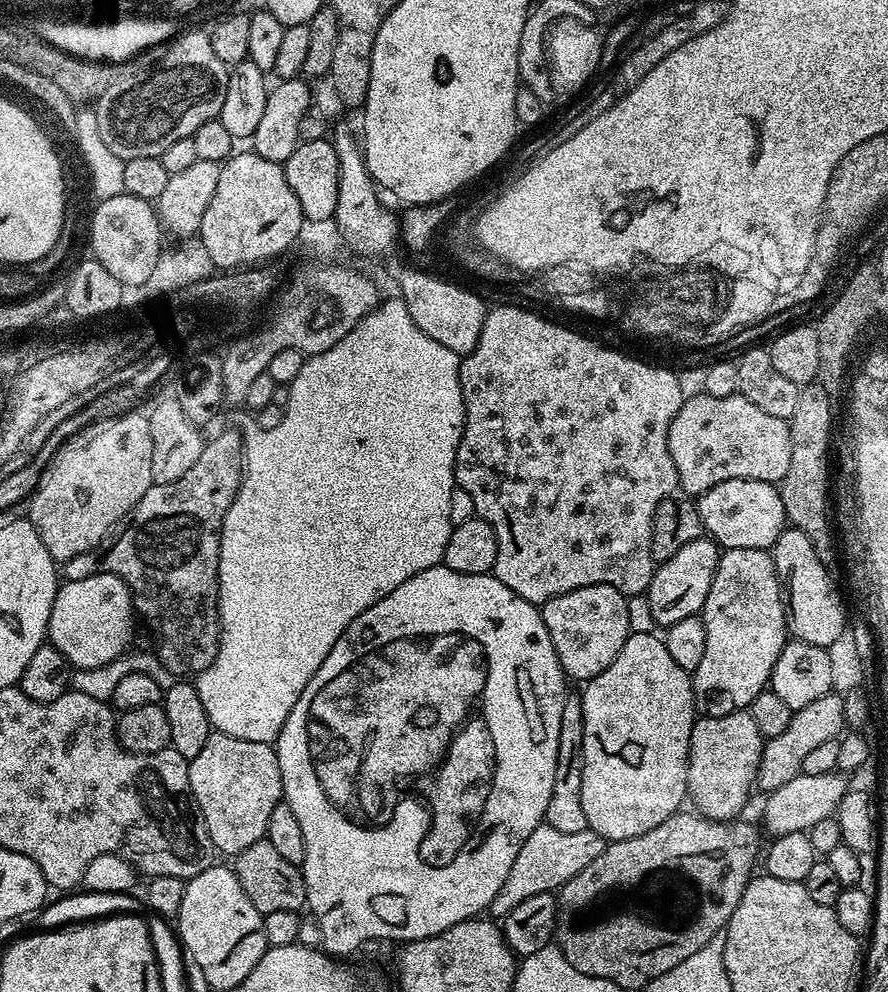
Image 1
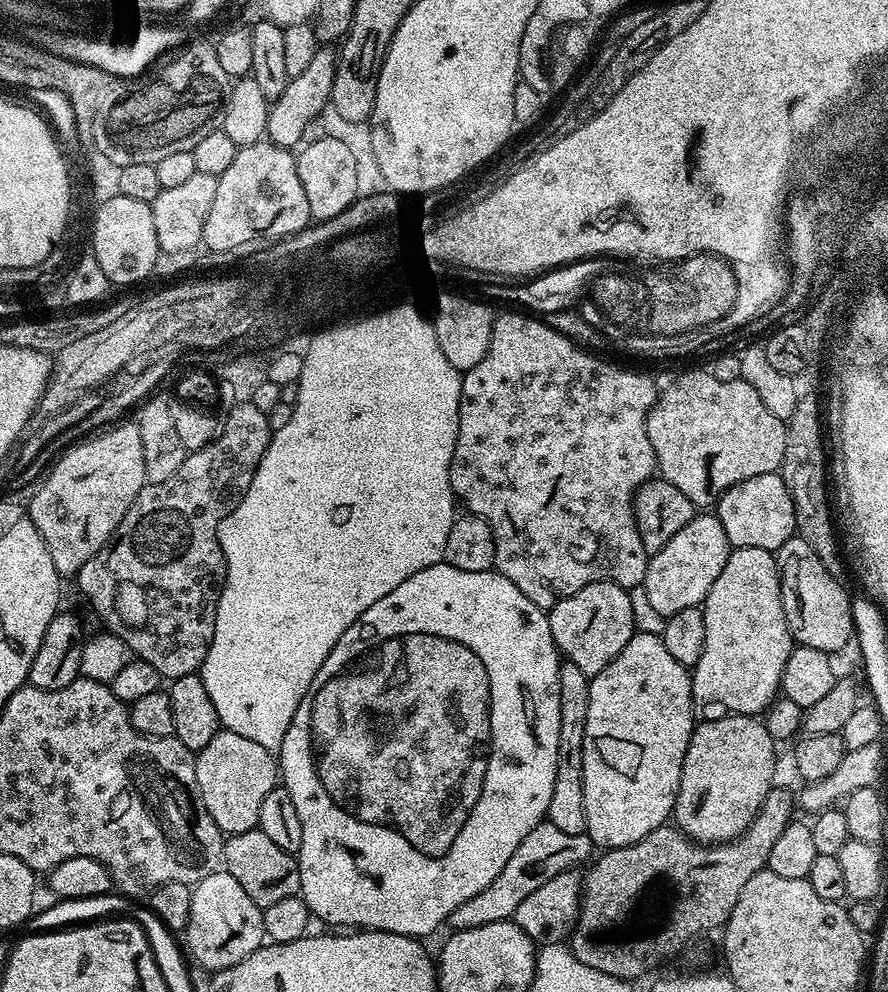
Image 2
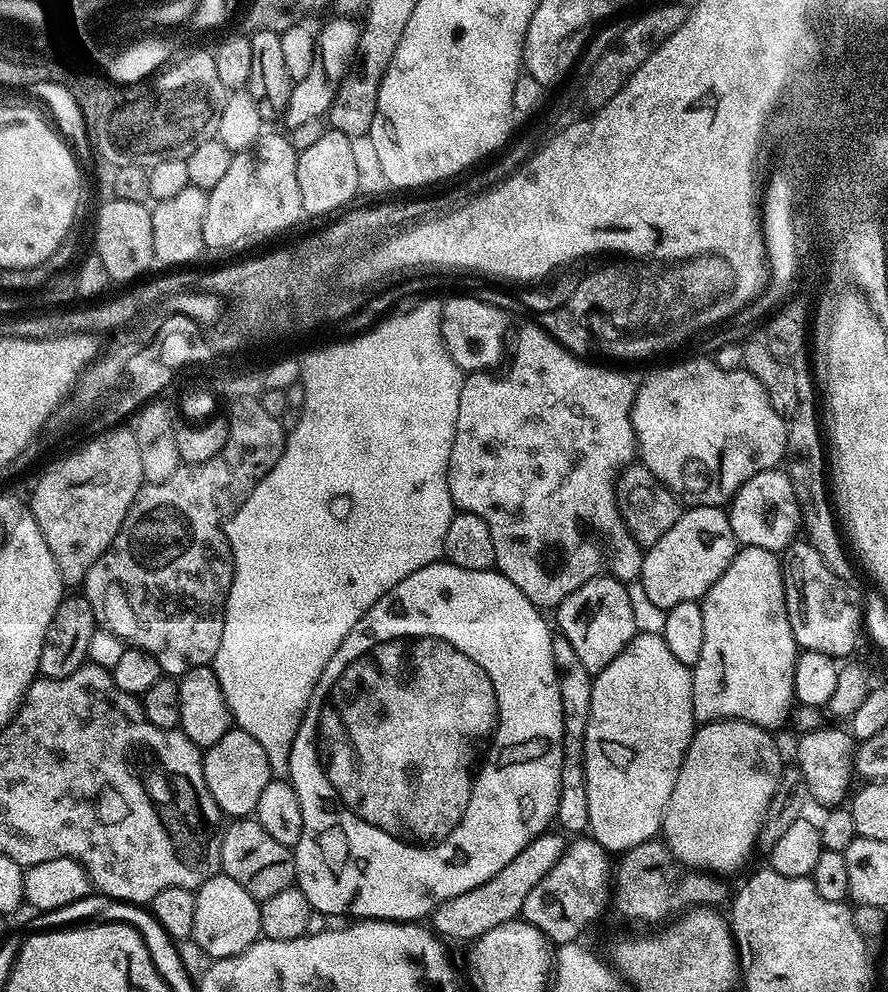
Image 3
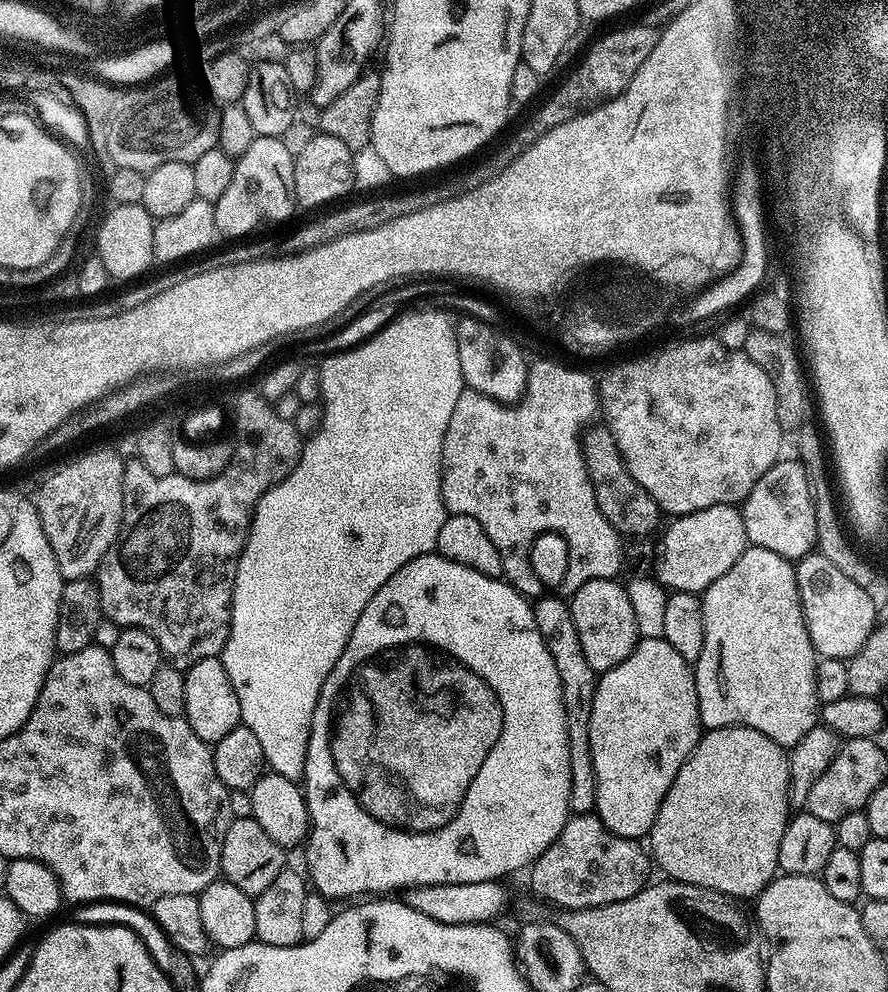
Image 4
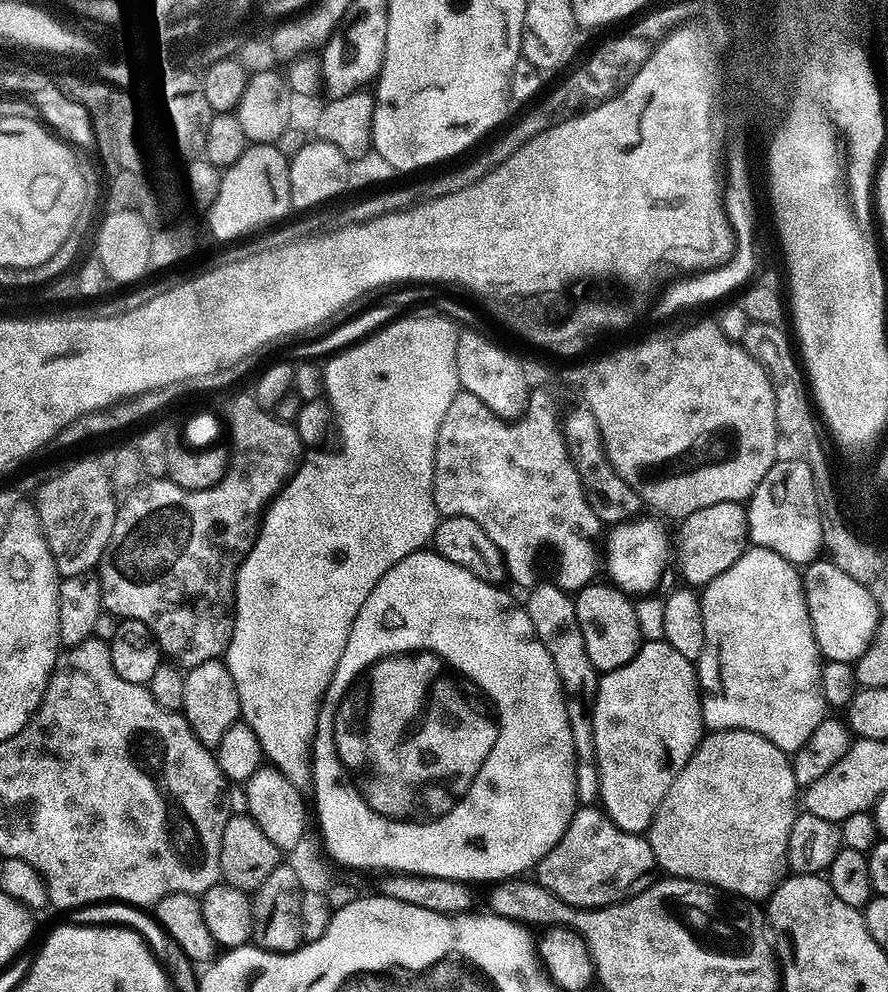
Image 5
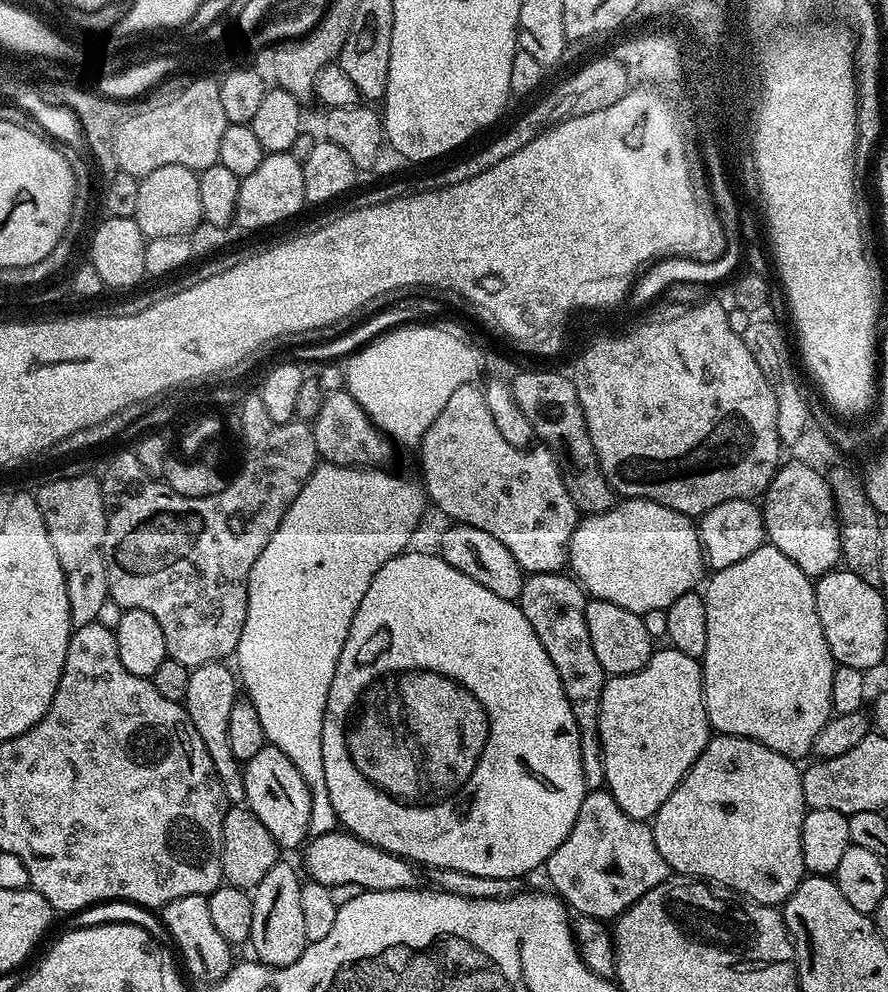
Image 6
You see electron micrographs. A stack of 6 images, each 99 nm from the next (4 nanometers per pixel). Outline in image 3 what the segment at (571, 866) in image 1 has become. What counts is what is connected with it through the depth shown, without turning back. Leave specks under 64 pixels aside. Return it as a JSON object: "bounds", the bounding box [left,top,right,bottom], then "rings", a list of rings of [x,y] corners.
{"bounds":[430,830,565,942],"rings":[[[549,830],[534,838],[534,842],[526,846],[526,850],[522,850],[522,854],[518,854],[518,858],[510,862],[510,866],[502,866],[502,870],[508,872],[494,874],[494,878],[482,882],[482,886],[474,886],[474,890],[466,890],[466,894],[458,894],[458,898],[446,898],[446,902],[437,904],[430,912],[431,927],[449,941],[474,942],[479,936],[486,934],[486,930],[494,930],[494,926],[502,926],[517,919],[524,911],[526,894],[530,894],[530,890],[534,890],[534,886],[538,886],[538,882],[546,878],[550,866],[554,866],[554,862],[558,862],[558,858],[564,853],[565,837],[555,831]]]}

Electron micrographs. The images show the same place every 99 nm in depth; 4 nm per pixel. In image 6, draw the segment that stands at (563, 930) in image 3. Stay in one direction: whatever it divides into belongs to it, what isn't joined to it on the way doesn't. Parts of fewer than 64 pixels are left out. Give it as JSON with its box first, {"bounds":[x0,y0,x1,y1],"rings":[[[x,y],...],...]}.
{"bounds":[547,790,670,922],"rings":[[[606,790],[585,791],[578,818],[562,846],[550,854],[547,872],[551,891],[573,913],[605,922],[615,921],[642,894],[670,876],[668,863],[654,846],[651,823],[630,818]]]}

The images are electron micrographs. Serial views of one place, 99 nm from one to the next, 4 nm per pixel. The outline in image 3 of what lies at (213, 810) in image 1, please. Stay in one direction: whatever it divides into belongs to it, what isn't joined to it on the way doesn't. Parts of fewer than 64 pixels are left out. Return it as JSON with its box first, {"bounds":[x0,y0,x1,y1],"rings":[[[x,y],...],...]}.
{"bounds":[203,726,274,818],"rings":[[[233,726],[203,753],[203,757],[206,786],[210,794],[214,794],[214,802],[218,802],[220,811],[228,818],[251,817],[258,806],[258,798],[262,798],[262,790],[266,790],[274,778],[266,750],[262,750],[250,734]]]}

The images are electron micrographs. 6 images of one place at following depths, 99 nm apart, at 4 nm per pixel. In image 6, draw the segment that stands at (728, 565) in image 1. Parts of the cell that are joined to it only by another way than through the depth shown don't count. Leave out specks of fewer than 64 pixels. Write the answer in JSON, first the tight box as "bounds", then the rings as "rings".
{"bounds":[702,543,838,761],"rings":[[[764,543],[754,554],[746,554],[742,562],[734,562],[734,566],[715,569],[707,577],[702,588],[704,605],[706,606],[706,650],[702,657],[702,671],[704,674],[704,705],[708,715],[708,727],[713,733],[721,736],[741,736],[756,740],[762,746],[782,754],[786,758],[799,761],[800,756],[808,756],[812,750],[814,738],[818,738],[818,730],[826,726],[834,713],[832,711],[832,699],[830,698],[830,686],[834,686],[834,670],[838,667],[830,654],[830,646],[826,642],[826,634],[822,630],[822,618],[818,618],[818,606],[816,605],[816,586],[813,577],[808,576],[782,550],[778,550],[770,543]]]}

